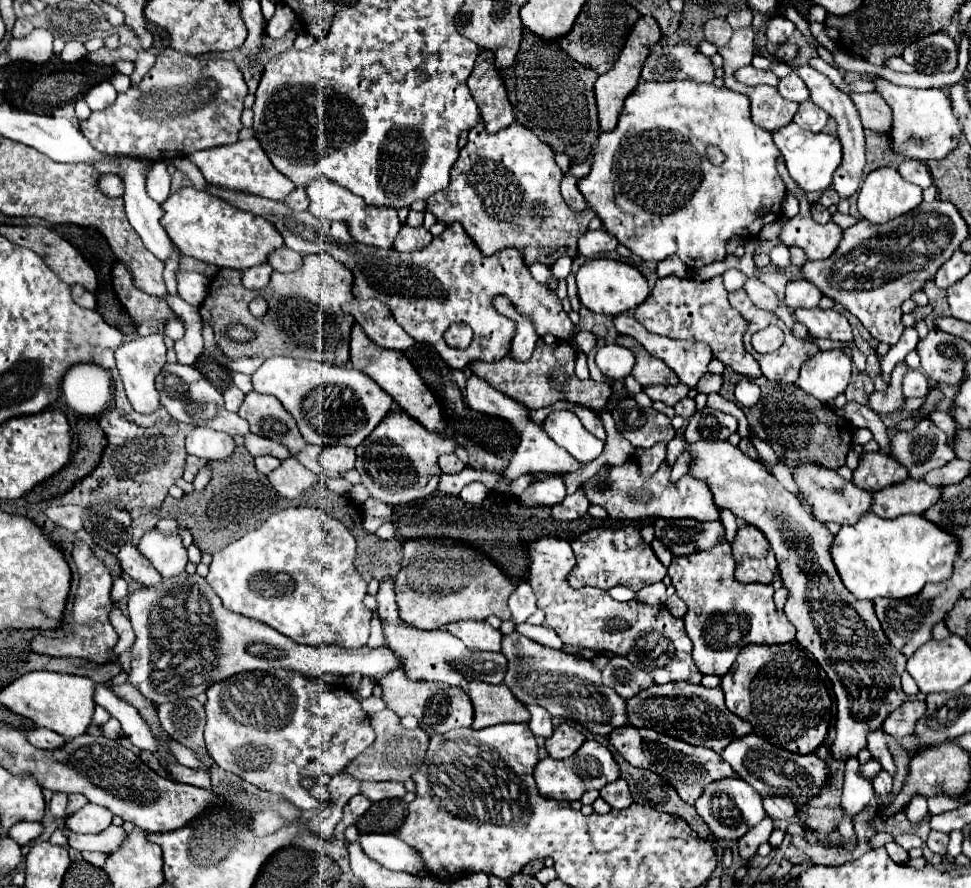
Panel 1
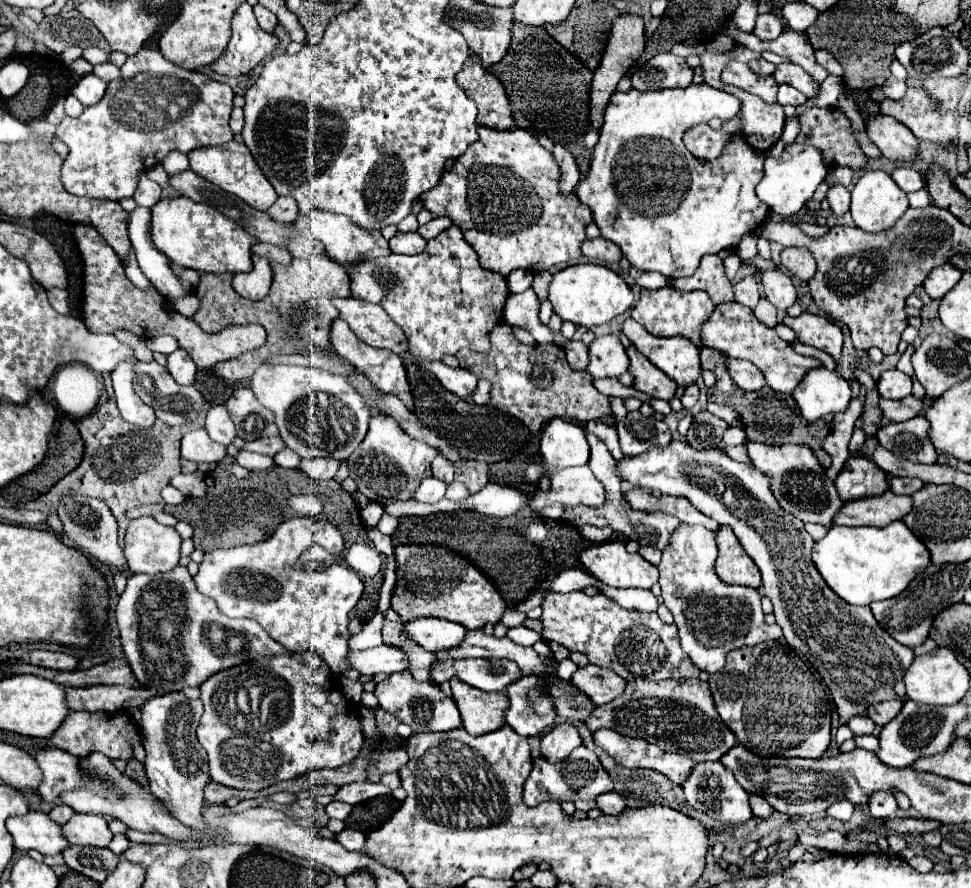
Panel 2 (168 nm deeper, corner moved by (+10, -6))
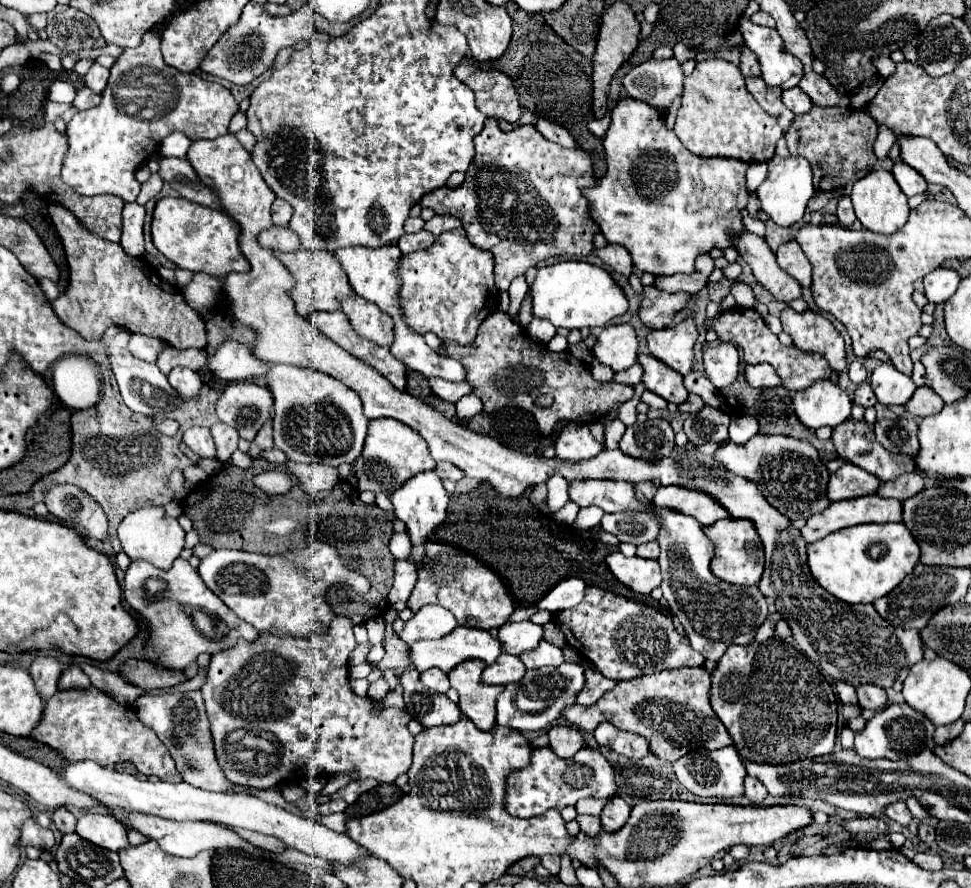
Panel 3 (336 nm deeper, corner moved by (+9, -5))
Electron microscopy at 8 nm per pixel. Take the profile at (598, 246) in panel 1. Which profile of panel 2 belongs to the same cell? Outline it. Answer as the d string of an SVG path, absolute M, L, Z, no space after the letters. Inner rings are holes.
M594 238L594 240L586 240L582 244L582 254L596 264L614 264L622 258L622 252L616 244L604 240L604 238Z

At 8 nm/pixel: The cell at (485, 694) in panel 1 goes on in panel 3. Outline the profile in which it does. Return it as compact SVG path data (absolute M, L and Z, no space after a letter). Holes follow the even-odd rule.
M467 659L449 671L451 687L459 693L459 709L481 731L495 727L495 701L501 693L501 685L481 683L485 663L479 659Z

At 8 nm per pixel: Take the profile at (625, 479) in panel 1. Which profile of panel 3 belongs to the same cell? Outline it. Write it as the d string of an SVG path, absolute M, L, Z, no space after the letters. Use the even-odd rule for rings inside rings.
M681 485L659 487L653 503L681 509L681 513L695 517L701 525L713 525L715 521L729 517L729 511L711 495L697 489L685 489Z

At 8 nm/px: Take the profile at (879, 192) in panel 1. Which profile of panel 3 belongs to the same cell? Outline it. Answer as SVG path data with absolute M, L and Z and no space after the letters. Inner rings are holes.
M877 169L877 171L871 171L869 175L865 175L863 179L857 179L853 185L853 191L851 191L851 201L855 207L857 219L869 231L895 233L907 223L907 217L909 217L907 197L905 197L905 193L901 193L901 189L897 189L897 181L891 175L891 171Z

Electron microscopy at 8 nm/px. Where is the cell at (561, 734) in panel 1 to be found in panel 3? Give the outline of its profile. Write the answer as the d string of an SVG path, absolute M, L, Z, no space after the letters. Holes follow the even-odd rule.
M553 725L549 729L549 747L559 757L573 757L581 747L585 747L585 741L579 729L567 725Z

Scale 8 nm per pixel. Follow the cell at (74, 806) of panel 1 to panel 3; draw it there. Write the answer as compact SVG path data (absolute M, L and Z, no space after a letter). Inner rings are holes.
M59 807L53 811L53 823L61 833L73 833L75 831L75 815L69 813L65 807Z

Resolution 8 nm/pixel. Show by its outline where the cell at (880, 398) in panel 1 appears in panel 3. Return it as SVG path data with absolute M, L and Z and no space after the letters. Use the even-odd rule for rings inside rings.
M917 387L917 391L913 393L913 397L909 399L909 403L905 405L909 413L919 415L919 417L927 417L927 415L935 415L943 409L943 399L931 389L931 387Z

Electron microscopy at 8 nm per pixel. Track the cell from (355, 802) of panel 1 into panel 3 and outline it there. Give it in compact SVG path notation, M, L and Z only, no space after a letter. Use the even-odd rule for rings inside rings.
M331 799L329 803L323 803L319 805L319 813L321 815L329 815L329 813L339 813L339 811L345 811L347 803L341 801L341 799Z

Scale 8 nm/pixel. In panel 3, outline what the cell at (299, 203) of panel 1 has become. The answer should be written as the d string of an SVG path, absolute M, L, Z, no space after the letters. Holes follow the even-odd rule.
M275 199L273 207L271 207L271 215L273 215L275 225L289 225L293 209L285 199Z

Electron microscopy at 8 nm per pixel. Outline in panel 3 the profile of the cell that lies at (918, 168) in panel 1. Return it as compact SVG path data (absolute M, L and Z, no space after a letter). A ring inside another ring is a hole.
M895 163L893 175L895 175L901 191L903 191L907 197L913 197L913 195L919 195L919 193L925 193L925 191L927 191L927 181L925 181L923 175L921 175L917 169L913 169L911 165Z

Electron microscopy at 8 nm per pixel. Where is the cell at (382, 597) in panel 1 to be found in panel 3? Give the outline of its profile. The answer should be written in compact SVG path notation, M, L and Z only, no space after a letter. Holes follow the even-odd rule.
M429 669L429 671L421 673L421 681L423 681L423 685L427 685L427 687L431 687L435 691L441 691L441 693L449 691L449 679L439 669Z

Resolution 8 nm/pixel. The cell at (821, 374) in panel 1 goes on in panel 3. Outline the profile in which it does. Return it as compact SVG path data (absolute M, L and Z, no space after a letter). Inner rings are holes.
M829 379L795 393L793 407L797 419L813 431L823 425L837 427L839 423L851 417L849 395Z

